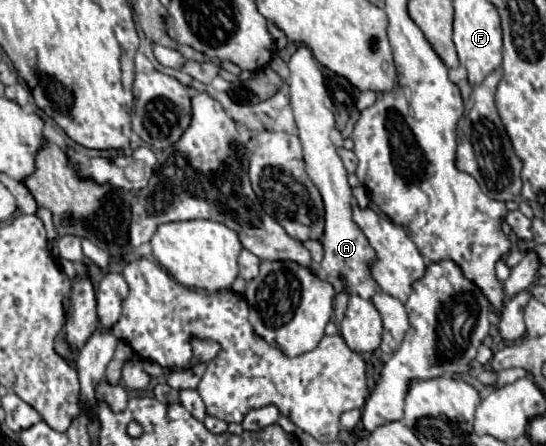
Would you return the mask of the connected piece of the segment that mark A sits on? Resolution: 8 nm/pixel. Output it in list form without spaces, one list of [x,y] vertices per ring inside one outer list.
[[[299,47],[291,59],[289,59],[289,95],[291,95],[291,107],[299,129],[299,139],[303,145],[303,157],[305,157],[305,171],[315,183],[315,187],[321,191],[323,203],[325,203],[325,231],[323,231],[323,249],[325,257],[321,261],[321,271],[333,277],[333,271],[337,269],[341,279],[345,279],[347,291],[357,293],[363,299],[371,299],[377,293],[377,283],[371,277],[371,267],[377,261],[375,251],[371,249],[367,237],[353,221],[351,211],[351,187],[347,183],[347,171],[343,167],[343,161],[339,159],[335,145],[331,143],[331,131],[335,127],[333,113],[323,105],[323,99],[327,95],[325,81],[319,69],[317,59],[311,55],[307,47]]]

